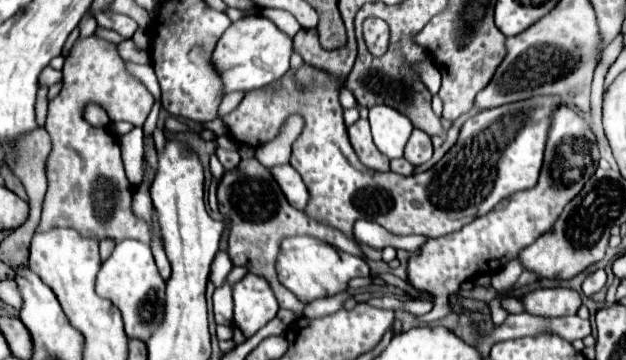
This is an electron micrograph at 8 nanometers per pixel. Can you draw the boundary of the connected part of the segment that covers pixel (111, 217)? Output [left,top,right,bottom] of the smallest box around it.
[36,35,154,245]

